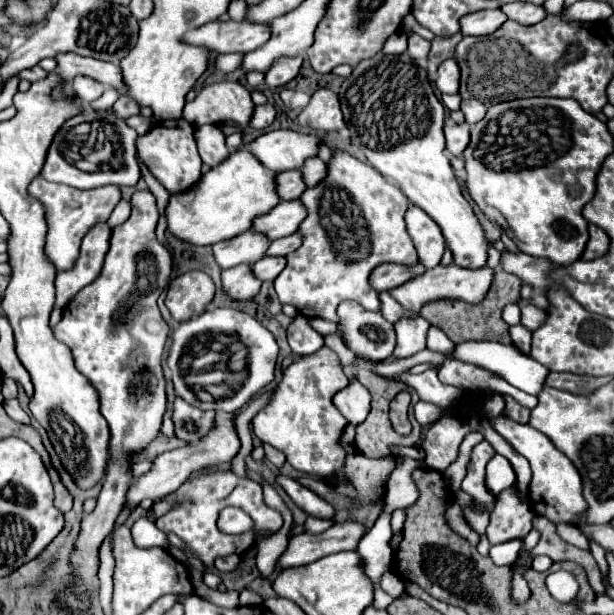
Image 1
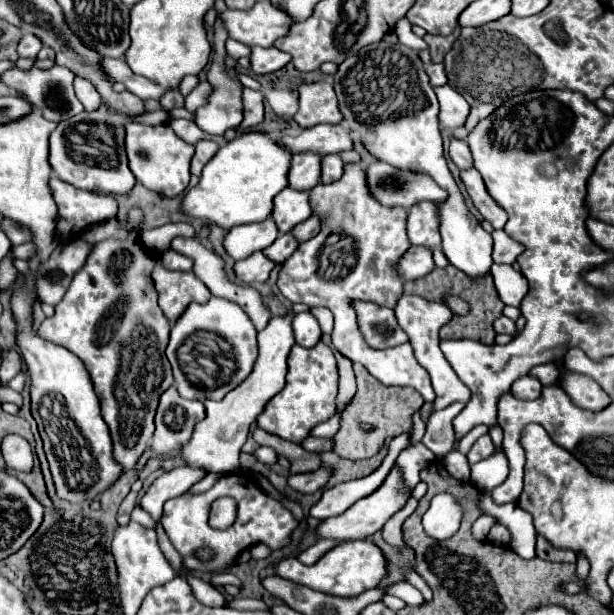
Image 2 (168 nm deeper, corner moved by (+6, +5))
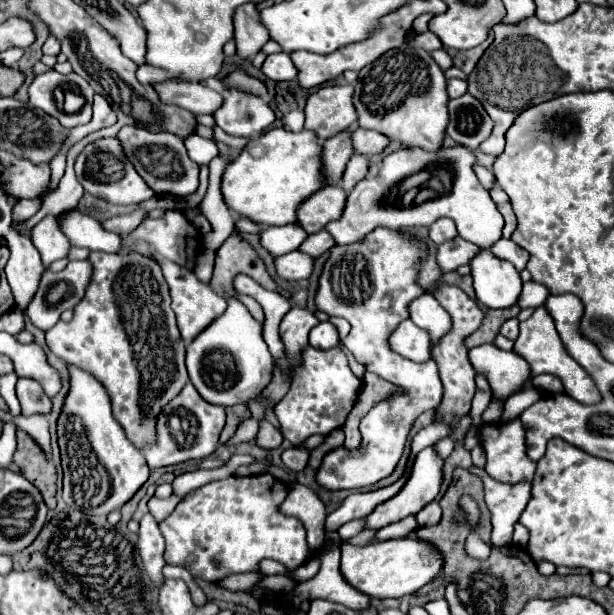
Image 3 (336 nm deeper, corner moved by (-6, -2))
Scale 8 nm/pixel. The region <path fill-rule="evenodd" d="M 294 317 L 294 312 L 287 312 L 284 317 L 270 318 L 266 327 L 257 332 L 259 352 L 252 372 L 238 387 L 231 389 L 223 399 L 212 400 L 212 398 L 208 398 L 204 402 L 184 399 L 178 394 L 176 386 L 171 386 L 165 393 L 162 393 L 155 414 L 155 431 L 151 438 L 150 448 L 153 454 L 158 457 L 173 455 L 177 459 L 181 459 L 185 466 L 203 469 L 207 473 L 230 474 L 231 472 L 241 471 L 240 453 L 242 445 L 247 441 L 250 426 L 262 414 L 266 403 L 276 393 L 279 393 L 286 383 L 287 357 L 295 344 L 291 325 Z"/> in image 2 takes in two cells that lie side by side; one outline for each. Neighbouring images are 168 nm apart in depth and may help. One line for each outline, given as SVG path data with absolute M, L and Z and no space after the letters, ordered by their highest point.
M294 312L284 317L270 318L264 329L257 332L258 358L252 372L238 387L231 389L221 400L205 399L205 419L194 426L194 432L172 455L181 459L185 466L203 469L207 473L225 473L241 471L240 453L246 443L252 423L262 414L266 403L283 389L287 375L287 357L295 344L292 319Z
M176 386L162 393L155 414L155 431L151 438L154 455L172 455L189 441L194 426L205 419L203 402L184 399L178 394Z

